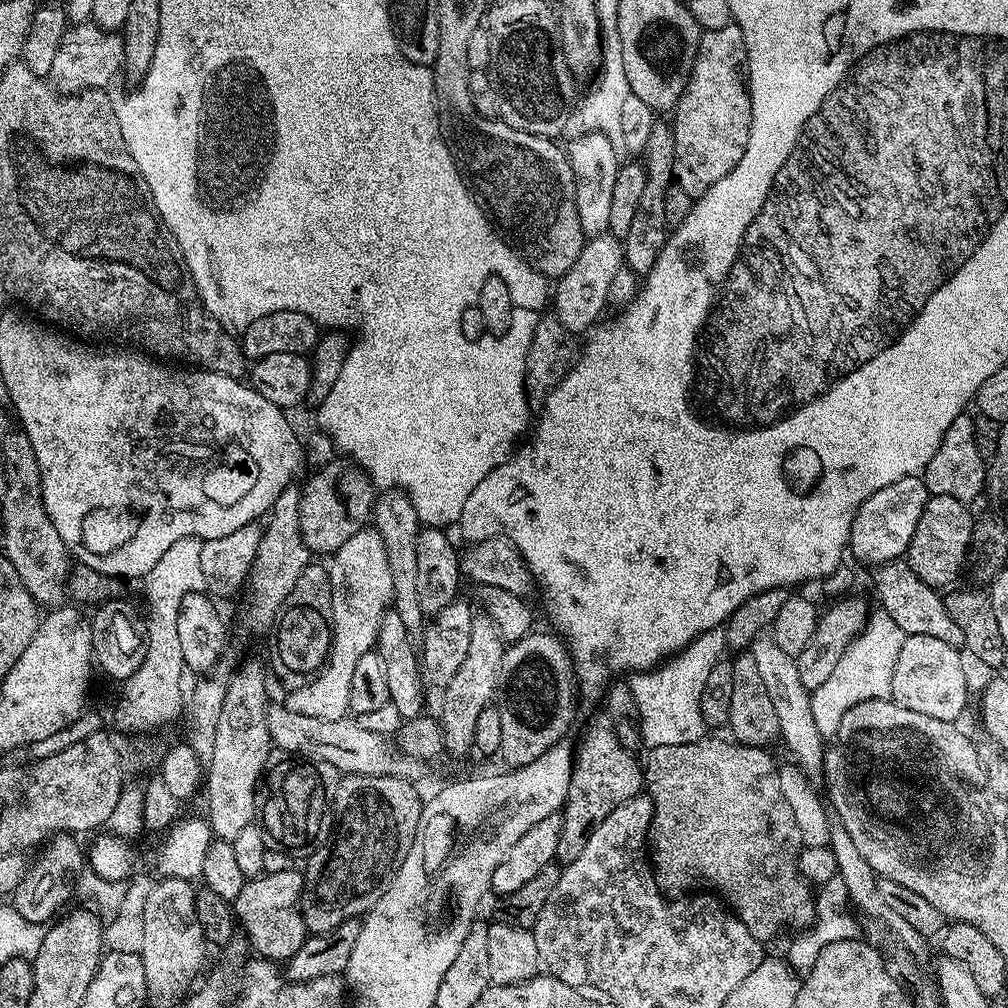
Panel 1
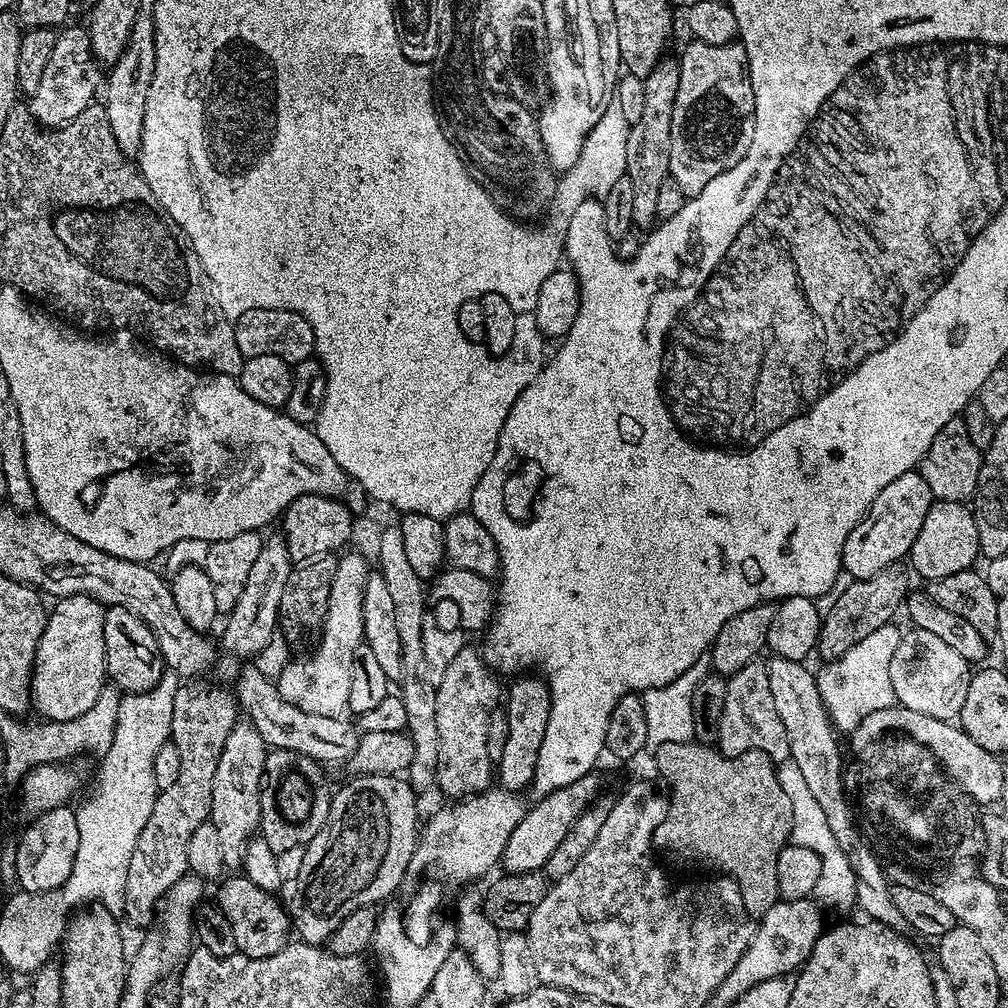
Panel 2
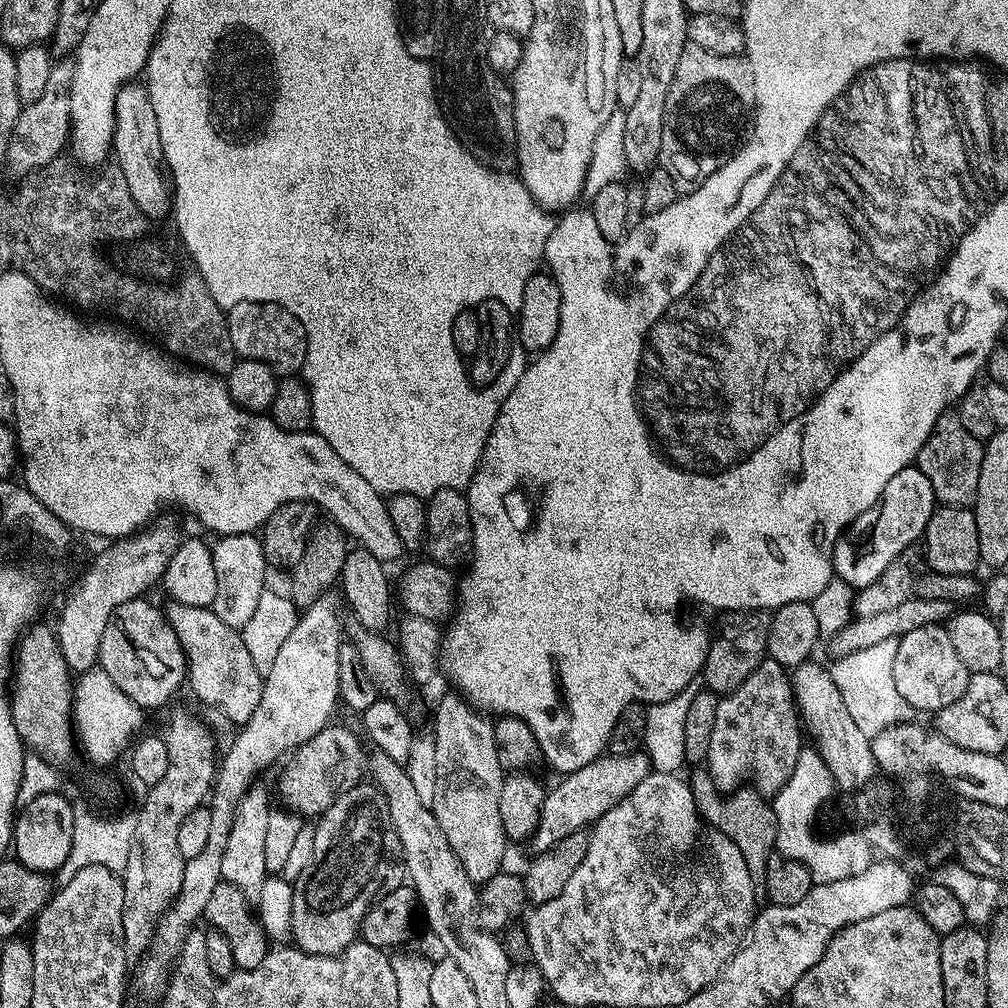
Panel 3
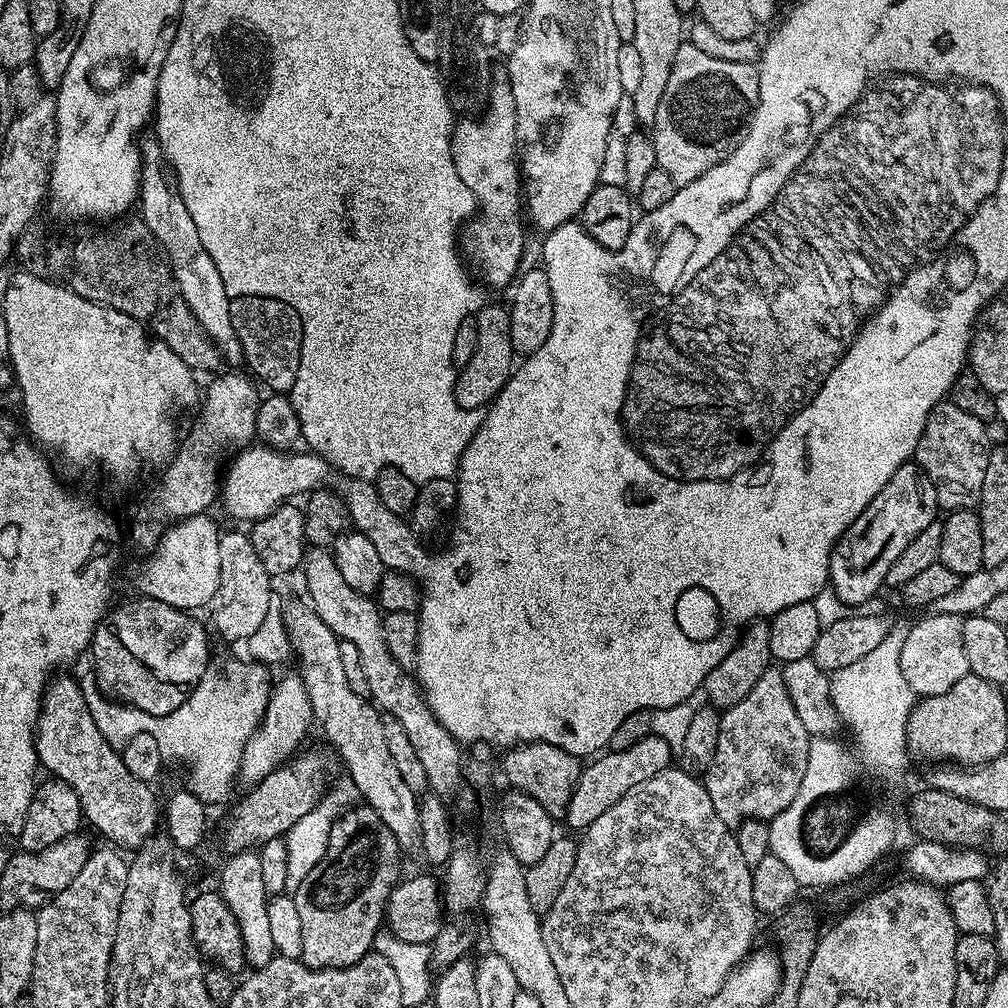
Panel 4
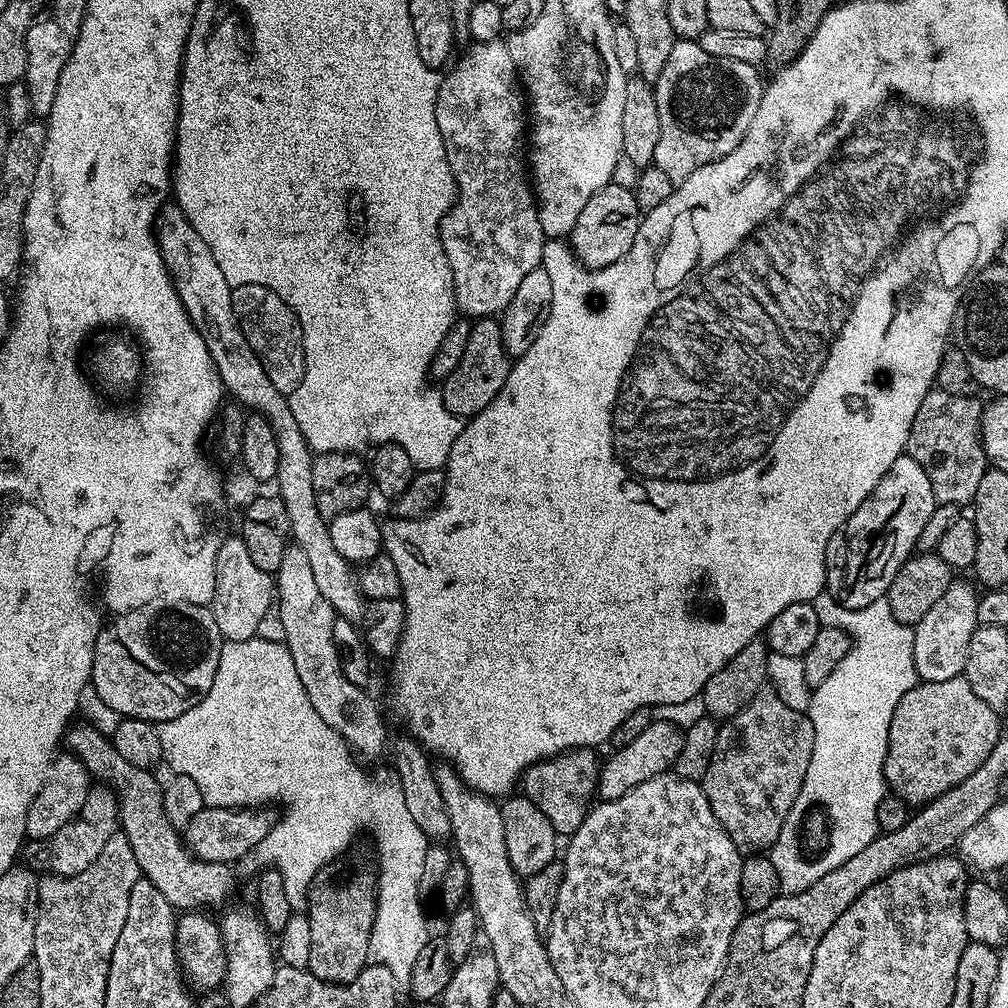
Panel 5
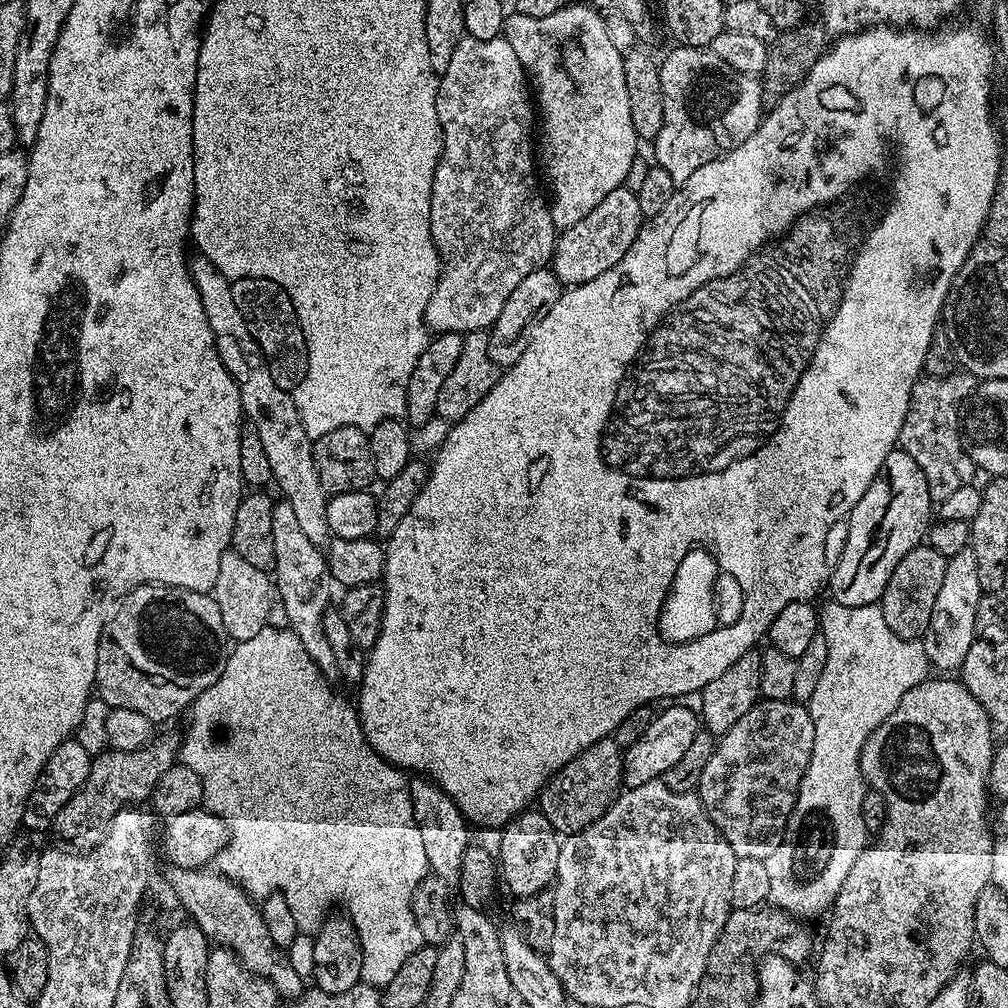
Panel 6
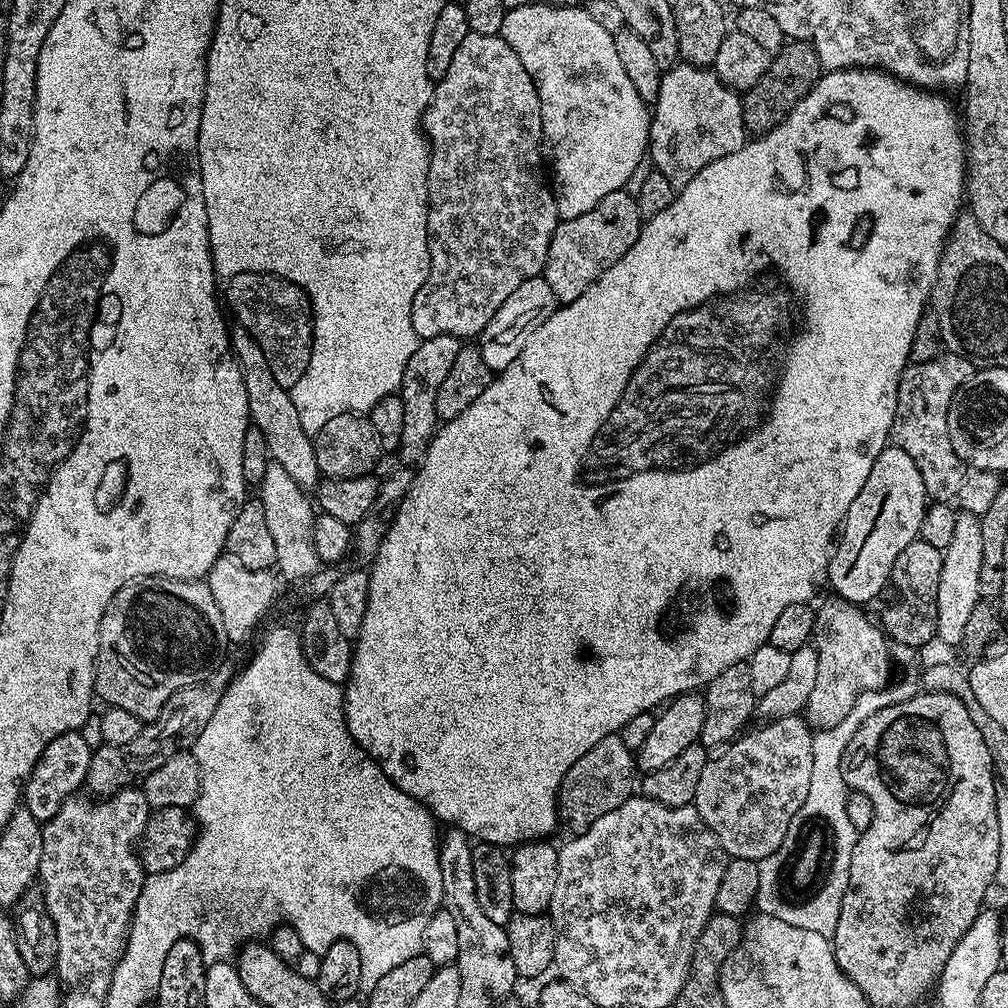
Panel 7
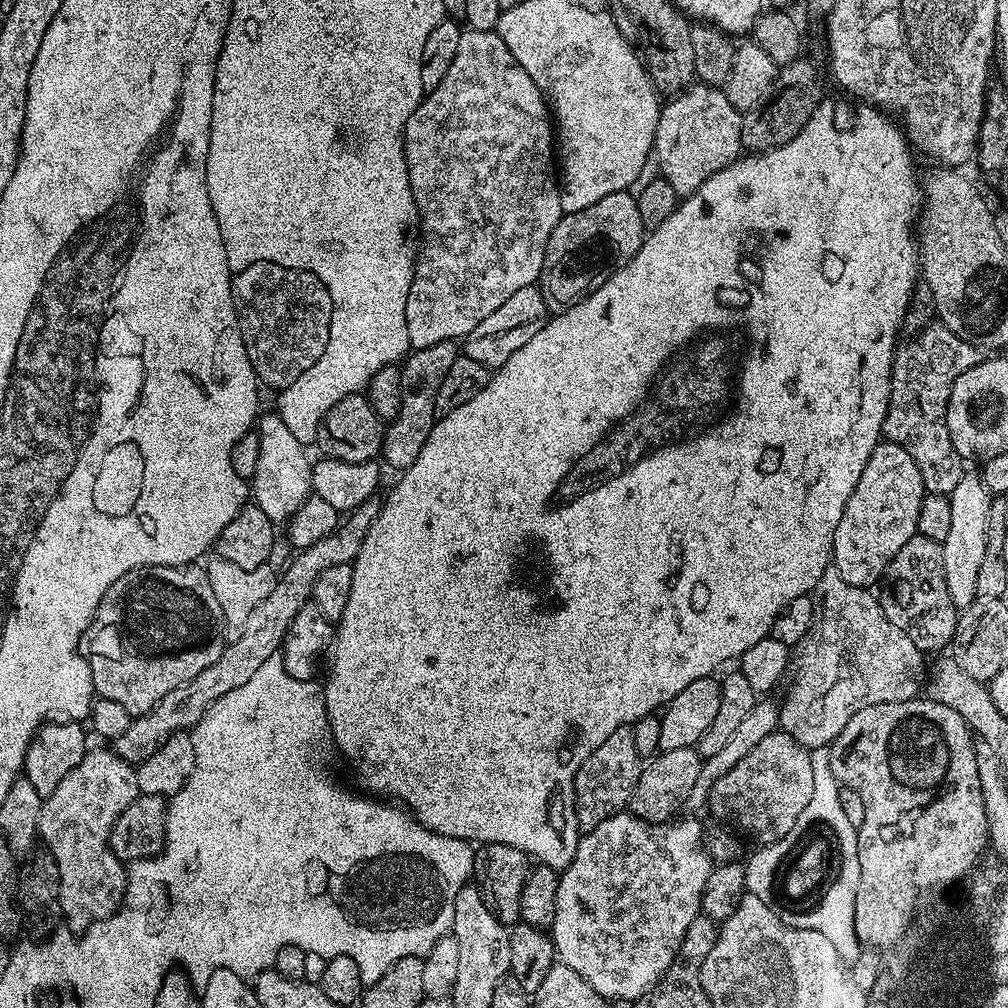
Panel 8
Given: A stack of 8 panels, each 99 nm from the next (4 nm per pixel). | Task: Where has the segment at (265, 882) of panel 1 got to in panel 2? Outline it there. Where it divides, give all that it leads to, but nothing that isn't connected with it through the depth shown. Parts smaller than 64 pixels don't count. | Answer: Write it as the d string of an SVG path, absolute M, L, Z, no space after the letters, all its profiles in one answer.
M244 874L225 875L219 884L220 889L216 892L214 903L234 930L239 955L270 958L270 954L278 954L278 950L282 950L290 943L290 917L287 907L283 903L279 904L273 893L262 890L262 887Z

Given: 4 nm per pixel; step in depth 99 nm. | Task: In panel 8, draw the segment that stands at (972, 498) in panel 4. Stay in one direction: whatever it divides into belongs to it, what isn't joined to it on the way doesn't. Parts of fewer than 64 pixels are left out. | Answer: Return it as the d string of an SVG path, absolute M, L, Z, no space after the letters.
M939 322L929 323L918 336L905 339L892 354L892 385L882 436L887 443L902 446L914 458L925 492L949 497L966 474L965 461L954 450L954 442L950 442L946 410L952 383L981 359L981 349L958 338Z

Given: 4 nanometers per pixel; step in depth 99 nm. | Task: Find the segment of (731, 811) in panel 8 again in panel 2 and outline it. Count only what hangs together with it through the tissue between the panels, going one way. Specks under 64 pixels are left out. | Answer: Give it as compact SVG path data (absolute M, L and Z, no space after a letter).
M757 658L742 670L727 677L726 706L722 709L722 726L718 726L718 738L715 747L723 756L736 756L748 748L762 750L774 762L789 759L786 726L782 726L782 718L778 718L778 710L774 710L774 694L770 694L770 674L767 663Z

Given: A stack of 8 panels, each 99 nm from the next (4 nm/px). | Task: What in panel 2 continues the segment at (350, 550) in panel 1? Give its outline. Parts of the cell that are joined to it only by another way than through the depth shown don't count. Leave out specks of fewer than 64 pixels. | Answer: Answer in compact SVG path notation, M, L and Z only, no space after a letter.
M347 552L336 561L334 582L330 582L330 602L326 602L322 631L318 643L311 649L313 652L305 660L296 660L293 664L286 665L280 672L280 680L275 681L276 689L282 694L282 698L286 698L286 702L310 714L345 715L350 698L350 662L354 658L354 650L358 650L364 639L362 594L370 569L358 553Z

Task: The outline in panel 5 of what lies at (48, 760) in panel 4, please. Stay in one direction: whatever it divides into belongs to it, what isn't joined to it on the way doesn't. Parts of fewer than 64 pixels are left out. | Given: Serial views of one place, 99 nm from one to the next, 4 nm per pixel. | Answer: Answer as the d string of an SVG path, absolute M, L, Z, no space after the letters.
M85 721L73 723L64 735L65 745L73 755L79 757L81 762L86 766L89 775L96 777L101 783L111 786L117 799L117 807L120 809L120 825L122 835L130 842L134 850L134 858L138 862L143 879L154 882L166 897L166 902L170 902L172 907L177 910L212 910L215 904L220 904L223 900L228 900L232 896L232 891L236 888L236 876L232 873L233 869L226 864L218 862L206 862L197 860L184 843L181 833L170 824L169 818L166 817L164 792L161 781L157 781L155 773L149 769L131 766L126 762L122 754L119 754L111 742L111 739L101 733L97 728Z

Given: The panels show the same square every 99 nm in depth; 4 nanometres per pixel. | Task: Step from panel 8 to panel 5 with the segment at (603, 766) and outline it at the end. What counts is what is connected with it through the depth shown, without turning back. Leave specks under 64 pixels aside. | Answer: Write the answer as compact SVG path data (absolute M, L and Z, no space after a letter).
M596 748L565 750L559 756L545 758L539 764L531 764L524 771L522 777L523 796L530 798L530 802L534 802L534 806L538 806L542 810L542 814L546 814L546 818L550 818L550 826L557 832L557 835L571 836L575 833L578 826L582 826L582 822L588 817L589 811L593 807L594 797L597 795L600 783L600 766L602 763L601 757L596 757L596 754L598 754Z

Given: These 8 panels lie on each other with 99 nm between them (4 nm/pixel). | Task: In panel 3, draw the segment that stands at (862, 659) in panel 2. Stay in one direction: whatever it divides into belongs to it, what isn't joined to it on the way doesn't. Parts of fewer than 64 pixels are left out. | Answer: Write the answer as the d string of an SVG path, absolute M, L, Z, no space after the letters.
M890 650L884 666L852 666L856 654L846 654L846 658L832 660L830 669L834 680L838 680L839 693L850 710L851 717L869 737L878 735L895 724L903 724L909 719L910 709L906 698L898 694L898 686L894 686L894 653Z

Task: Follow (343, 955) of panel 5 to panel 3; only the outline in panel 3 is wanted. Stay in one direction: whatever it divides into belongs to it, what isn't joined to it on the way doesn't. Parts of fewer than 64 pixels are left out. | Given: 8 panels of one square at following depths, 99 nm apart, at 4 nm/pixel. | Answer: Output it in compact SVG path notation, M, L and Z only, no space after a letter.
M371 782L355 784L330 810L315 821L314 850L310 862L293 883L293 910L291 943L311 956L337 956L351 944L357 943L360 936L360 923L372 905L390 890L405 883L404 855L398 842L398 834L390 820L390 810L380 789Z

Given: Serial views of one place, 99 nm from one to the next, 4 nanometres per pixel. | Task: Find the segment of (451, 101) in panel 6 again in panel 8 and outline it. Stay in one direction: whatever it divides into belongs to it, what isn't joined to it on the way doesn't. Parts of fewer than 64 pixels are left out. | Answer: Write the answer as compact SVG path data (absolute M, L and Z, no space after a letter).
M471 30L461 31L458 38L458 50L454 54L454 62L450 62L450 70L446 70L446 78L438 82L435 90L425 95L419 106L410 114L410 118L404 127L404 157L408 163L410 174L410 186L414 194L414 202L418 213L418 232L420 228L420 240L418 236L418 251L416 254L416 273L412 276L410 294L406 298L406 334L408 343L413 349L434 346L434 342L446 342L454 340L463 341L465 336L482 322L510 294L522 290L522 286L536 284L540 278L542 262L546 254L546 242L550 242L550 234L554 226L558 226L560 217L560 185L557 173L554 171L554 121L550 115L548 101L541 94L540 88L518 66L514 54L506 50L506 42L502 42L499 34L493 30L490 32L474 32Z

